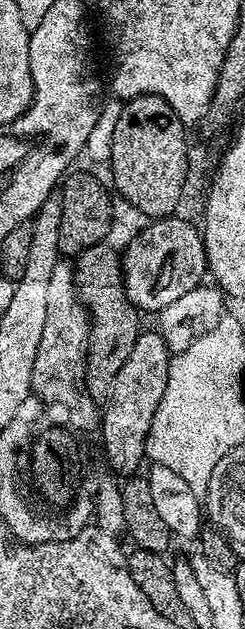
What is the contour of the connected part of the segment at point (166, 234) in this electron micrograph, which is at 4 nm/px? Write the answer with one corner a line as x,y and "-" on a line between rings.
180,215
157,217
147,222
148,226
122,249
122,270
124,273
124,291
135,309
145,314
159,314
160,310
170,307
174,299
186,295
186,291
194,291
205,280
208,260
204,254
204,239
199,228
196,229

